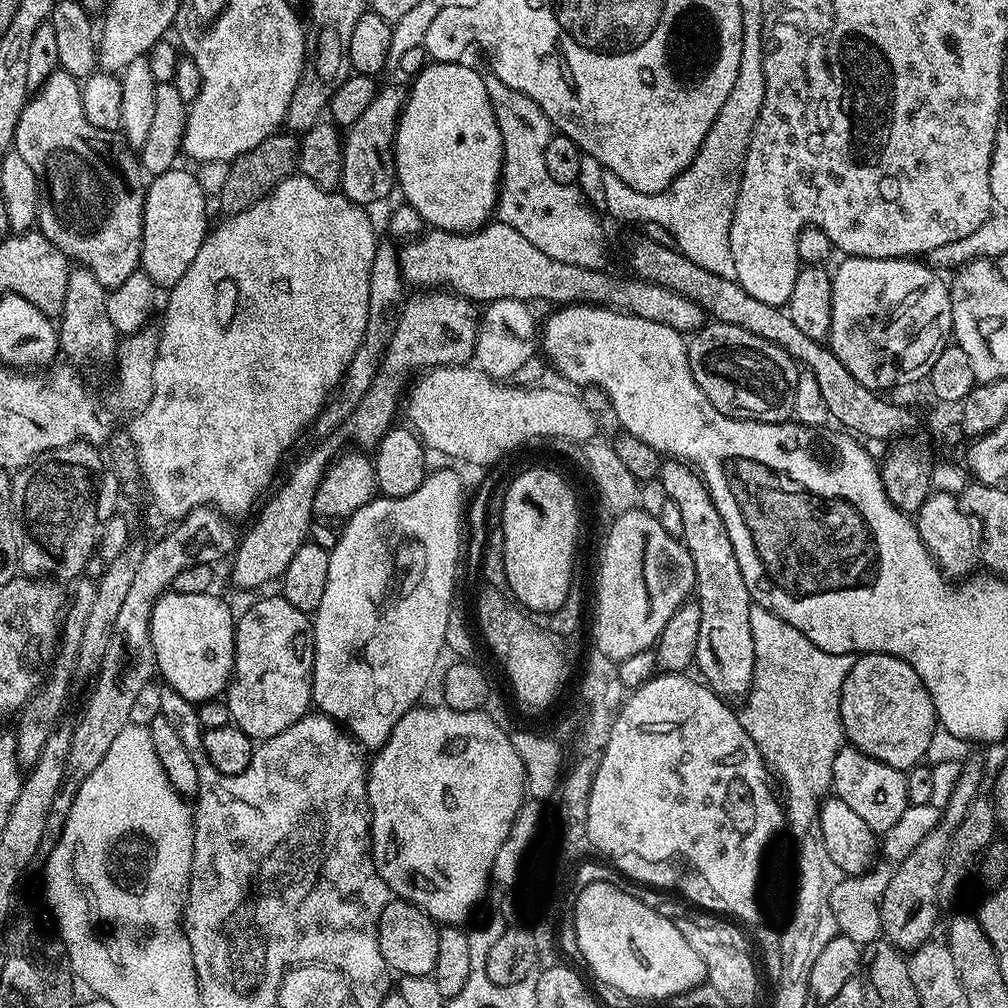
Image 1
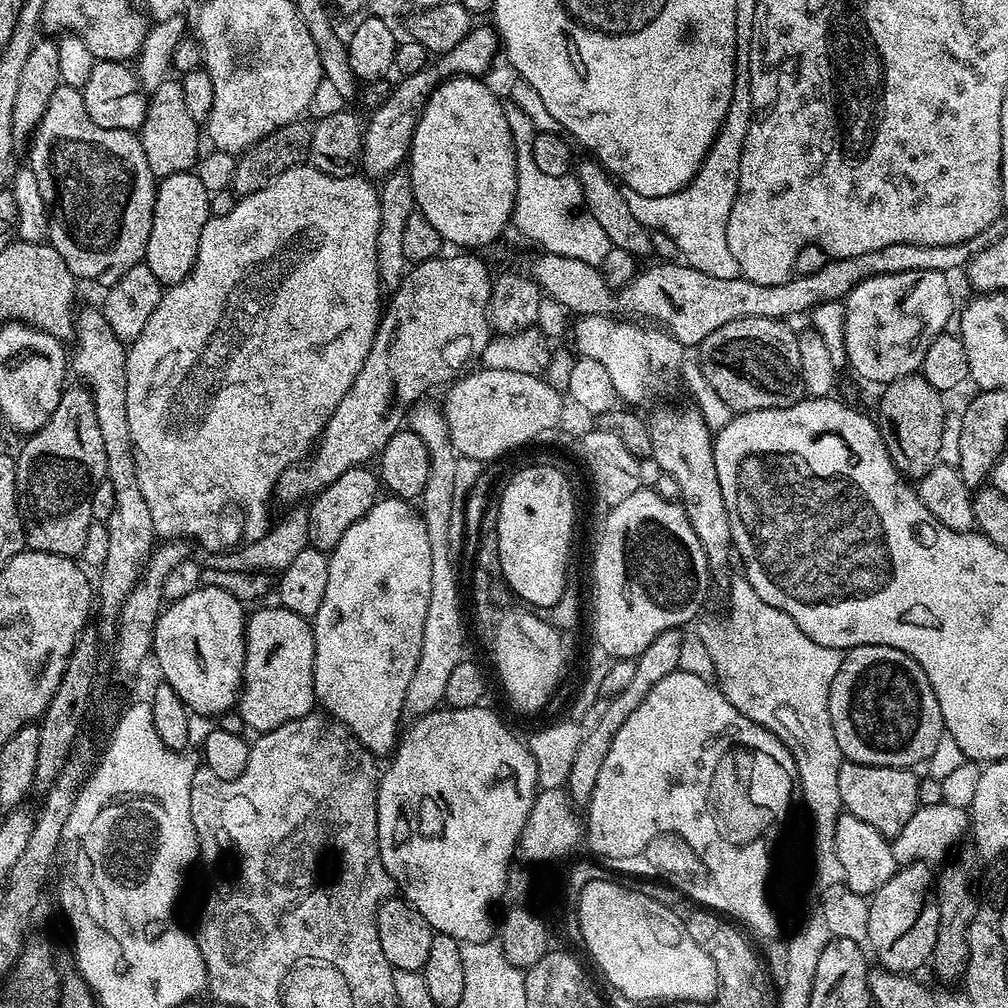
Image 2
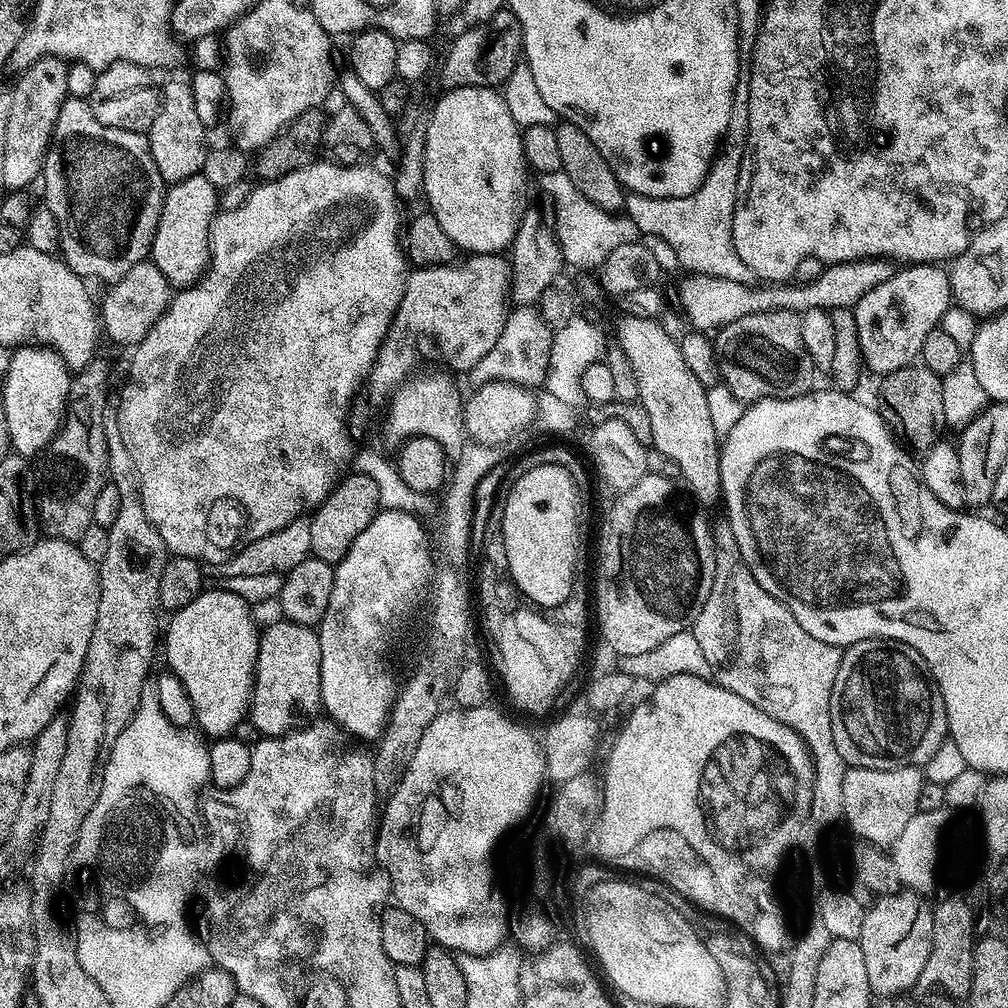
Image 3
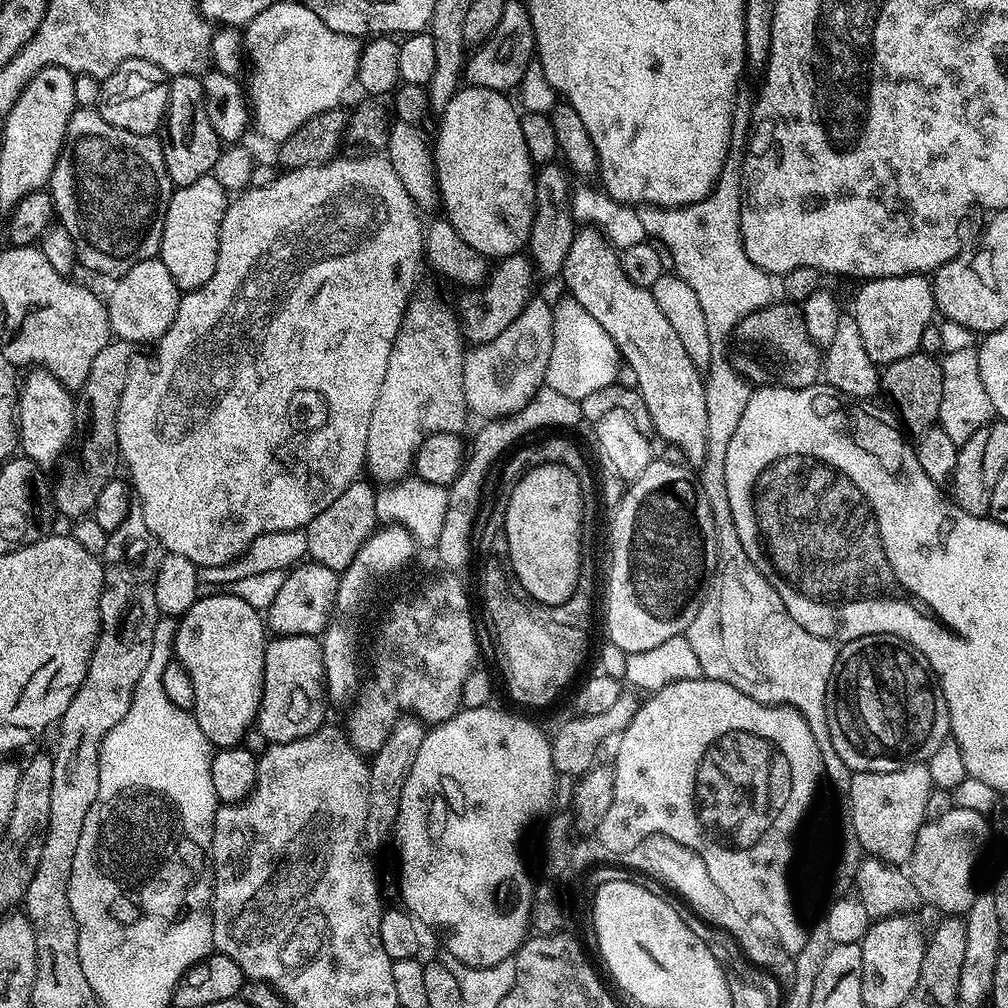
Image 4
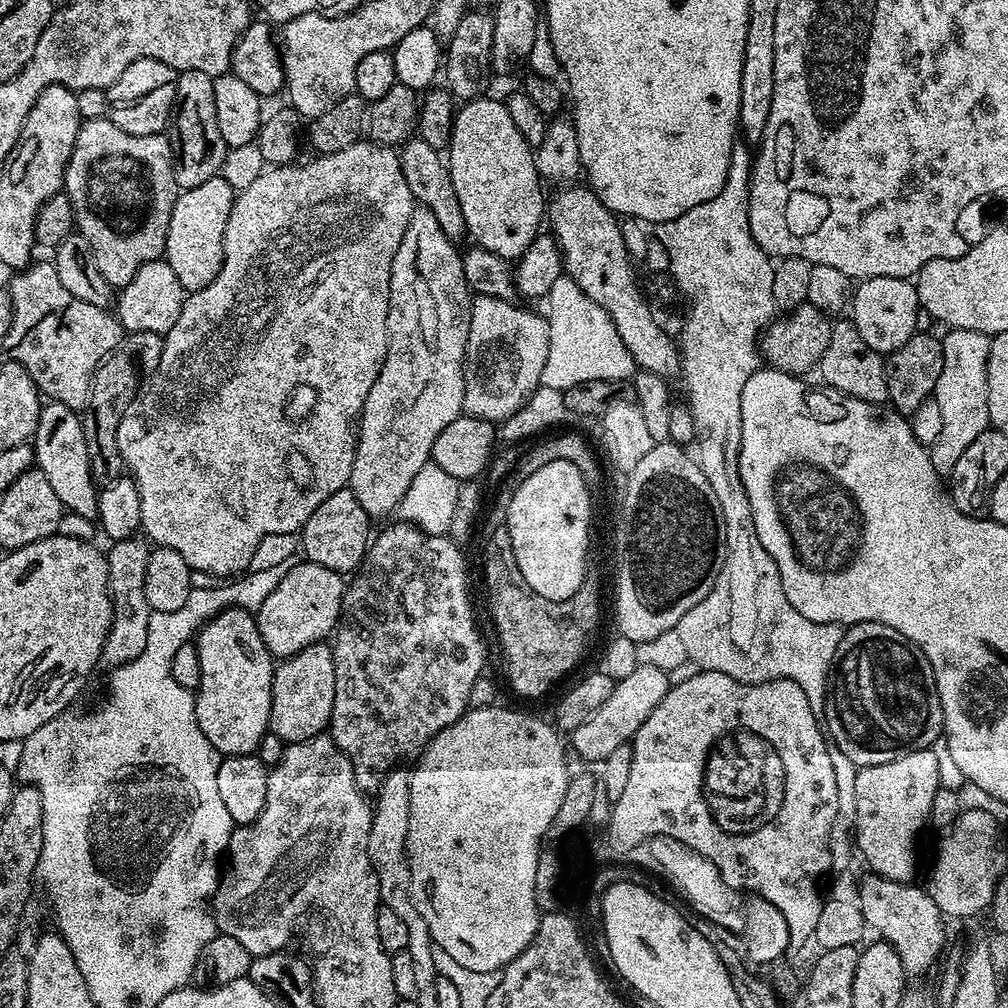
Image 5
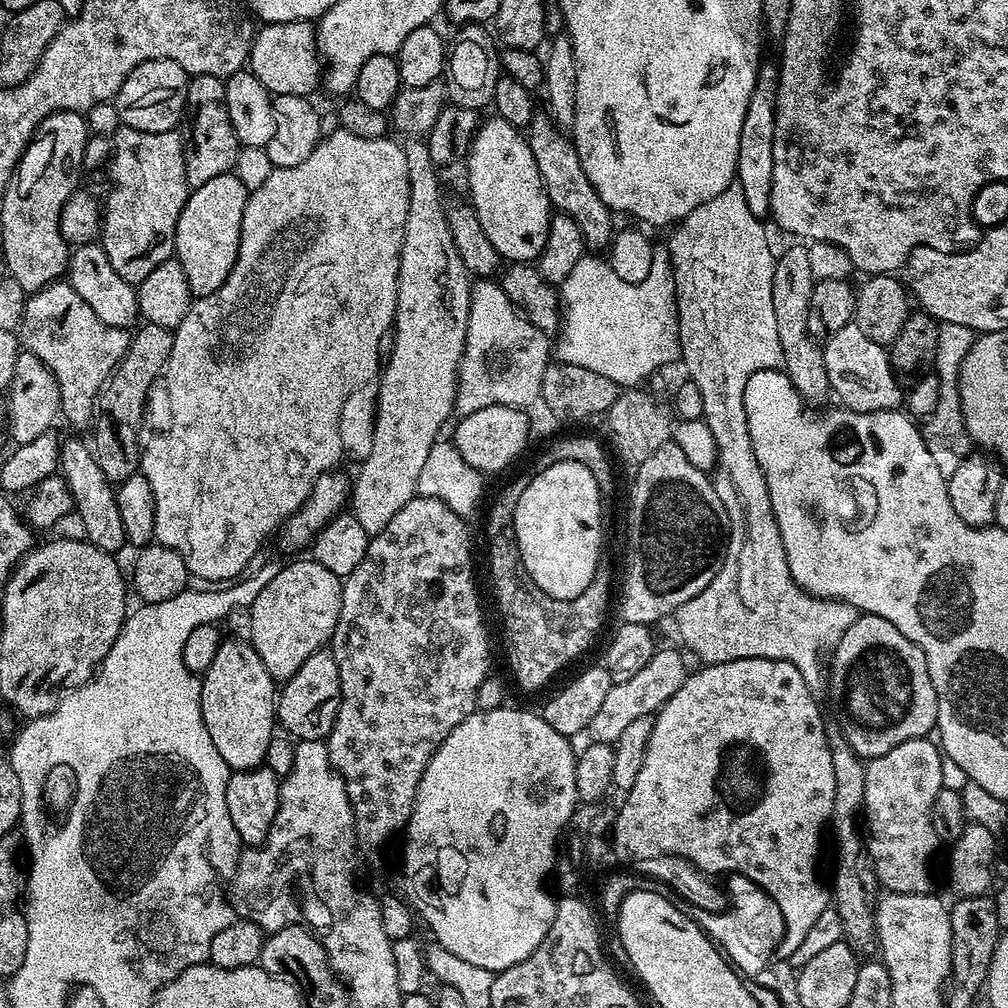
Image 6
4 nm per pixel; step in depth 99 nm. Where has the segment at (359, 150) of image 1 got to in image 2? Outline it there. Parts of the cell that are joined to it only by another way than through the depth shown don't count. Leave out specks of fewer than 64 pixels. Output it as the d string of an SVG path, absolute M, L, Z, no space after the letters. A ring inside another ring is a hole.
M495 27L472 28L448 53L445 51L439 57L441 60L437 64L436 61L430 62L425 68L418 70L418 74L397 79L390 98L386 98L382 106L371 109L369 116L372 117L364 124L364 153L360 156L363 175L373 182L380 182L397 171L403 165L400 163L409 159L416 123L420 120L432 91L444 81L451 80L453 76L483 77L483 72L495 62L496 52L498 56L501 48L500 37Z

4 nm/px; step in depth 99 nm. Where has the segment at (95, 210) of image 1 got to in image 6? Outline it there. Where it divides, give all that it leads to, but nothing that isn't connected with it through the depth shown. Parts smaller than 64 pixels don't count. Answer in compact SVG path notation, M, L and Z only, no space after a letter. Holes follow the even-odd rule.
M120 126L111 135L93 135L84 151L84 168L100 172L108 164L104 172L104 200L102 196L102 223L98 243L103 248L110 266L114 266L126 282L138 286L162 262L173 259L176 250L176 227L178 214L182 214L182 206L188 201L188 179L186 178L186 162L184 161L185 141L181 133L171 132L139 132L133 128Z

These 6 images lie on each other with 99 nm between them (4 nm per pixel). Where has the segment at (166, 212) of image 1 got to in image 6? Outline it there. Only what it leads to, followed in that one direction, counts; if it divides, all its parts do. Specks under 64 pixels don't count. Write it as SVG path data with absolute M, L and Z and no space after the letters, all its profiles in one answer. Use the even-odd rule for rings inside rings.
M232 172L218 174L218 178L210 178L210 182L202 182L202 186L189 191L188 201L182 206L182 214L178 214L174 259L180 263L182 270L186 270L186 282L190 282L193 297L214 294L214 290L218 290L218 286L226 282L230 270L234 270L240 245L242 214L246 210L249 191L249 188L242 186L240 179Z

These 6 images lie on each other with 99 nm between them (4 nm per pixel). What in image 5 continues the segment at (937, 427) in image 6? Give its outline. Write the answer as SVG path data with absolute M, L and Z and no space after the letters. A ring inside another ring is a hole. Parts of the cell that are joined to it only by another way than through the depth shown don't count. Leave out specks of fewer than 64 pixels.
M954 328L941 340L942 374L938 374L938 386L934 398L942 414L942 430L930 445L934 470L940 477L951 477L958 458L978 438L980 432L989 431L990 408L988 406L988 355L992 340L978 330Z

